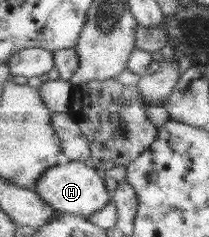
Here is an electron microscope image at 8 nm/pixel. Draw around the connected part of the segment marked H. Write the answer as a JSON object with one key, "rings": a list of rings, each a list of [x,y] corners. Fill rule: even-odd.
{"rings":[[[65,159],[54,166],[40,178],[35,191],[60,213],[77,214],[83,217],[90,216],[102,210],[110,202],[110,194],[106,188],[105,176],[91,164]]]}

